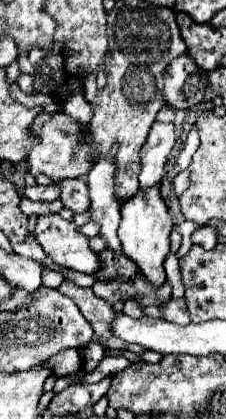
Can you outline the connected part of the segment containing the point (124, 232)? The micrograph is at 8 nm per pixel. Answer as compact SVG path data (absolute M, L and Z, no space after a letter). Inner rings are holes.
M152 187L152 191L138 189L138 193L132 195L132 199L128 203L122 203L120 211L122 211L122 223L118 229L118 237L122 241L124 255L128 255L140 267L142 275L150 283L162 285L166 279L162 261L170 253L170 233L174 229L174 223L168 213L168 207L160 195L160 189L158 187Z

